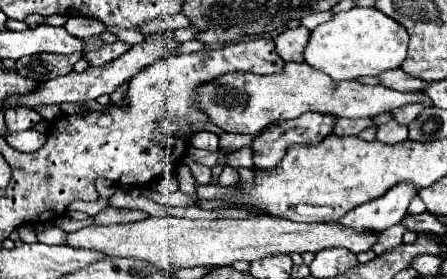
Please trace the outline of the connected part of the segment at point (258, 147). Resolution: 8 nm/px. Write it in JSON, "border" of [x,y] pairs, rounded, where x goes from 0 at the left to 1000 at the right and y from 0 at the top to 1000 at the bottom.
{"border":[[[680,405],[680,419],[600,448],[564,513],[568,591],[613,599],[658,513],[711,513],[743,477],[752,419],[720,405]]]}

